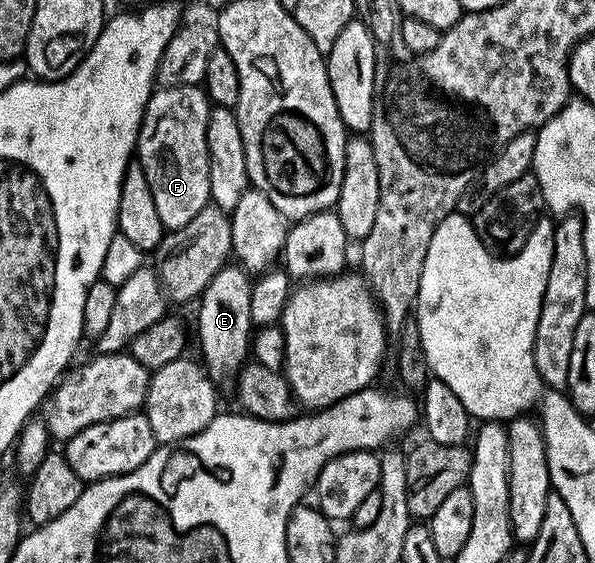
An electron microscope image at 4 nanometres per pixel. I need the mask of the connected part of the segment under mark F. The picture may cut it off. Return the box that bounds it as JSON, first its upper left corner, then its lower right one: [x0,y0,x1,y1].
[138,84,213,230]

